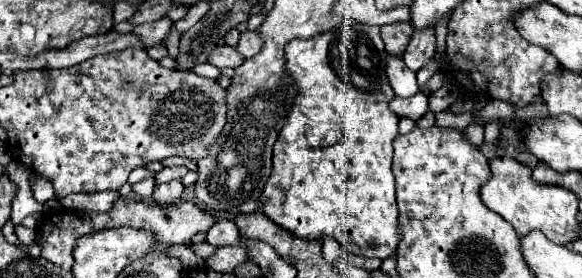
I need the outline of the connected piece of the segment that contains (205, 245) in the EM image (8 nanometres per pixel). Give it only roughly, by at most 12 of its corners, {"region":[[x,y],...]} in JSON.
{"region":[[209,242],[191,244],[189,246],[197,256],[209,258],[217,248]]}

